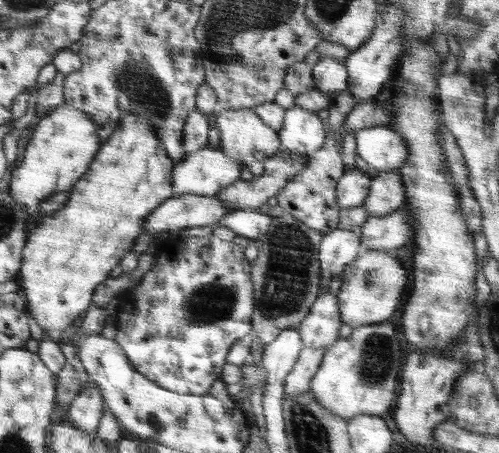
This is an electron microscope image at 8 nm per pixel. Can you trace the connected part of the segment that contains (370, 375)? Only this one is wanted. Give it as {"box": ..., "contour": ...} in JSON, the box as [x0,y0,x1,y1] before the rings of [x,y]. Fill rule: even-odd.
{"box":[310,322,400,421],"contour":[[[394,322],[366,324],[354,328],[348,337],[339,337],[326,349],[322,364],[310,380],[313,396],[320,405],[346,421],[363,414],[383,415],[394,407],[392,401],[400,372],[400,354],[394,354],[396,344],[400,344],[400,338]]]}

